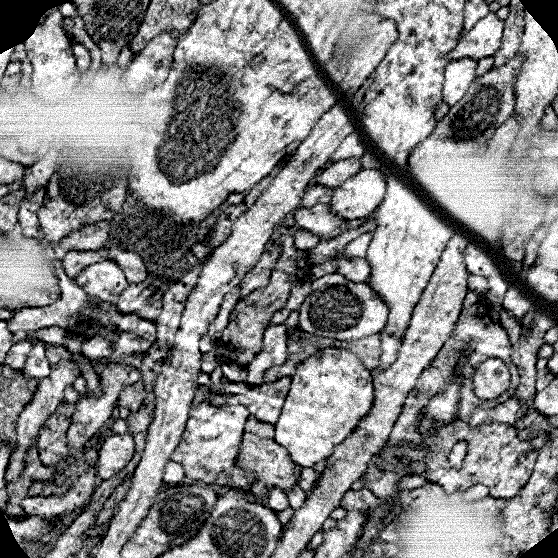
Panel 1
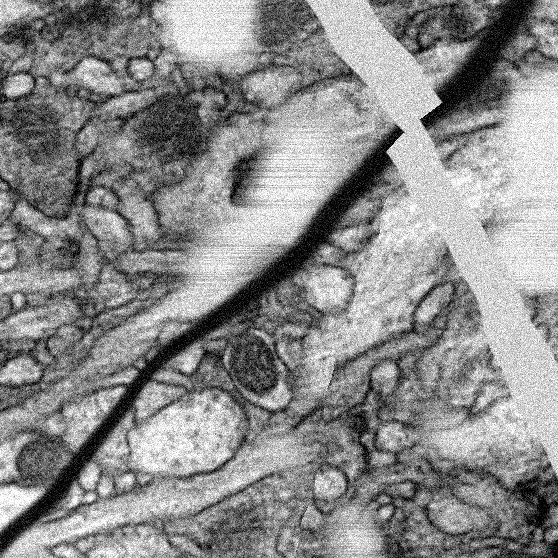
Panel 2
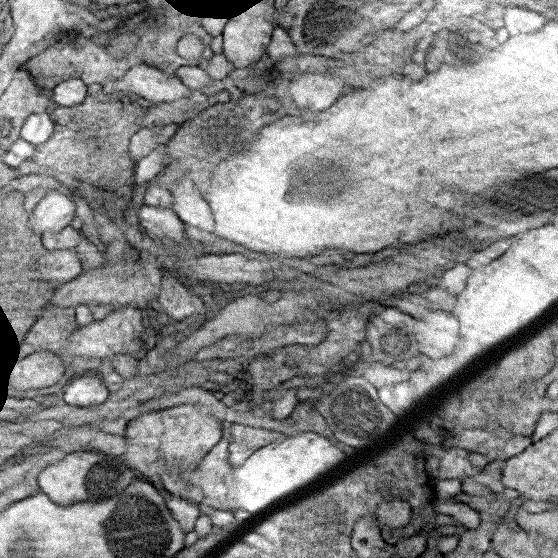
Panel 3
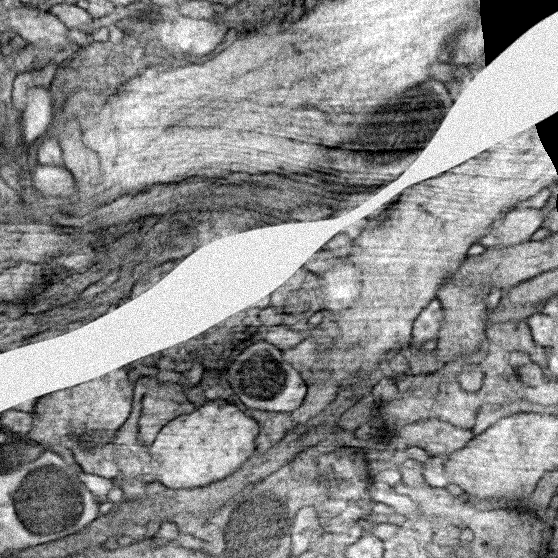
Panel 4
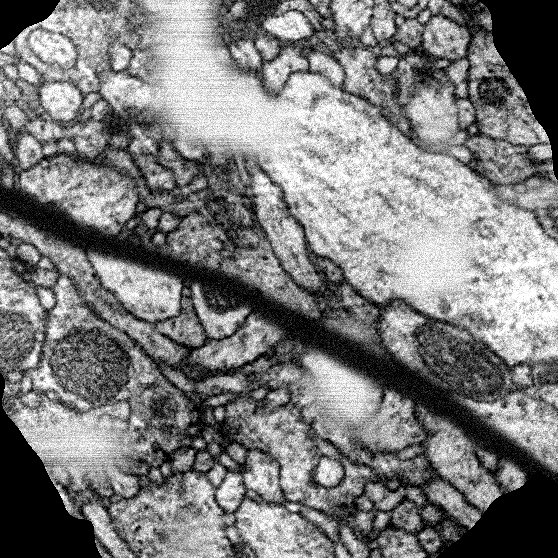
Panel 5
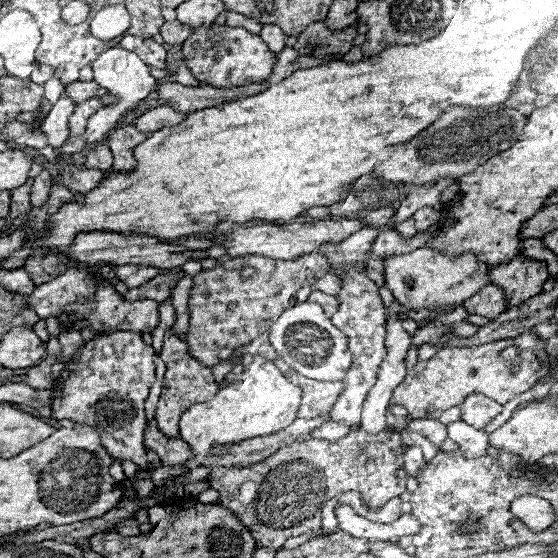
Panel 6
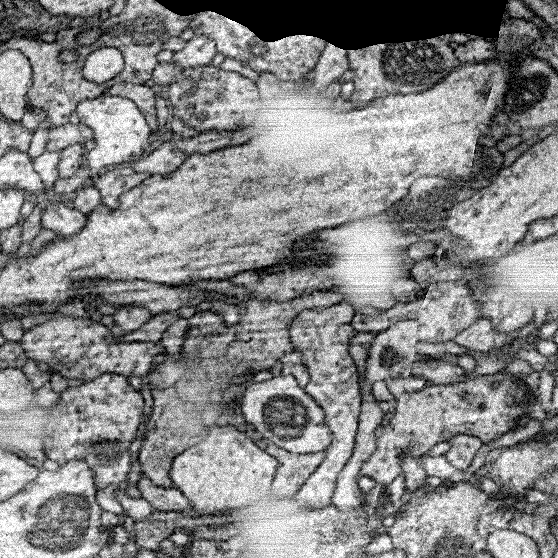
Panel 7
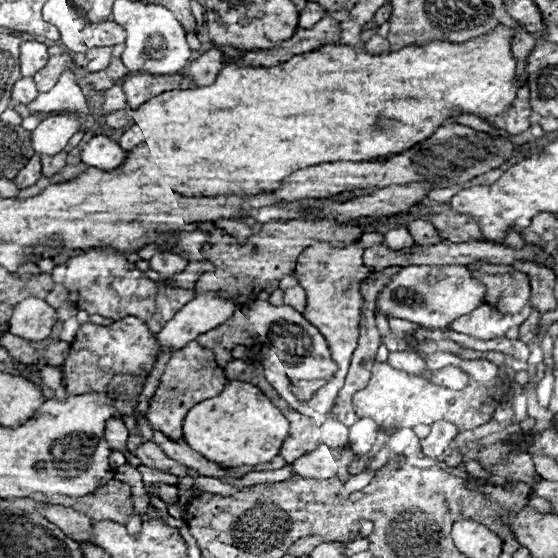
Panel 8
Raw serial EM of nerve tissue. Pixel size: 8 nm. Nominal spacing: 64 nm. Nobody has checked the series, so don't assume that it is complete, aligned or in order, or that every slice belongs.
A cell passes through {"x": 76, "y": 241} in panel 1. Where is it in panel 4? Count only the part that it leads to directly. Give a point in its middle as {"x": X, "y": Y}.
{"x": 81, "y": 106}

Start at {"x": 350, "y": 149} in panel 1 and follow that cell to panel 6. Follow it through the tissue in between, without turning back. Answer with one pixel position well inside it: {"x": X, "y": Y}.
{"x": 425, "y": 217}

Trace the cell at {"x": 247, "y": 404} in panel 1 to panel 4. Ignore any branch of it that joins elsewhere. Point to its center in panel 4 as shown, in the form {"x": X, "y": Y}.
{"x": 161, "y": 405}

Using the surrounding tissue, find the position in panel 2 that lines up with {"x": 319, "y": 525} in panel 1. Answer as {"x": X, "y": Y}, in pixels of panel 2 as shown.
{"x": 110, "y": 529}

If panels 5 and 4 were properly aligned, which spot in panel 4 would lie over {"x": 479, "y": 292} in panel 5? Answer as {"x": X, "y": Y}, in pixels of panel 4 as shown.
{"x": 354, "y": 79}

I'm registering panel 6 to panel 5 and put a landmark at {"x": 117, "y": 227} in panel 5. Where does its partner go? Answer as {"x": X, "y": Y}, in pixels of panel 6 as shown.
{"x": 152, "y": 370}

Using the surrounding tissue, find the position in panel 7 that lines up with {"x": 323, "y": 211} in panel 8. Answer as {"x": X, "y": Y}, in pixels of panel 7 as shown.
{"x": 308, "y": 283}

